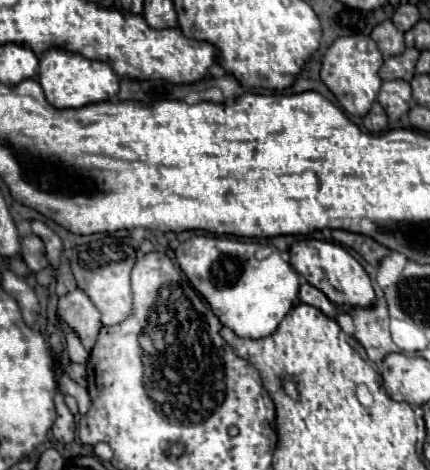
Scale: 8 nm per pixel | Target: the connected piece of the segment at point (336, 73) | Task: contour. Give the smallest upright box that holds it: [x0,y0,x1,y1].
[320,33,382,116]

